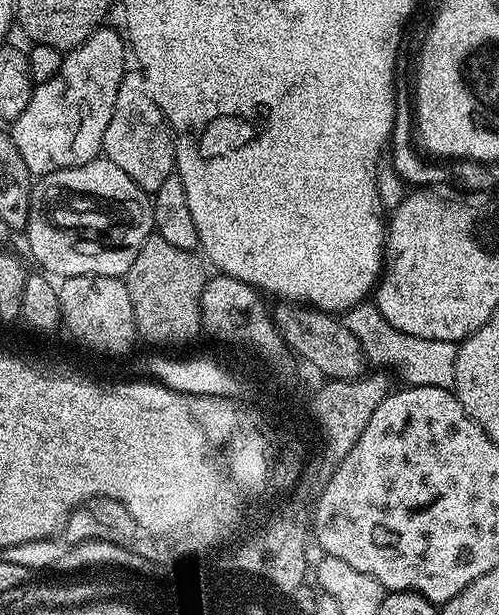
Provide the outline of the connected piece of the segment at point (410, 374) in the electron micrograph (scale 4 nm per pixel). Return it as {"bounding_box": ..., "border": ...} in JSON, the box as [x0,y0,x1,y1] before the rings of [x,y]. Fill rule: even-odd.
{"bounding_box":[344,301,458,388],"border":[[[370,301],[360,302],[345,312],[344,322],[348,333],[352,333],[356,341],[360,341],[367,360],[371,364],[378,363],[374,365],[379,368],[389,368],[391,372],[398,371],[399,377],[404,381],[403,384],[412,387],[453,388],[458,343],[412,337],[388,325],[388,321],[384,321],[384,317]]]}

